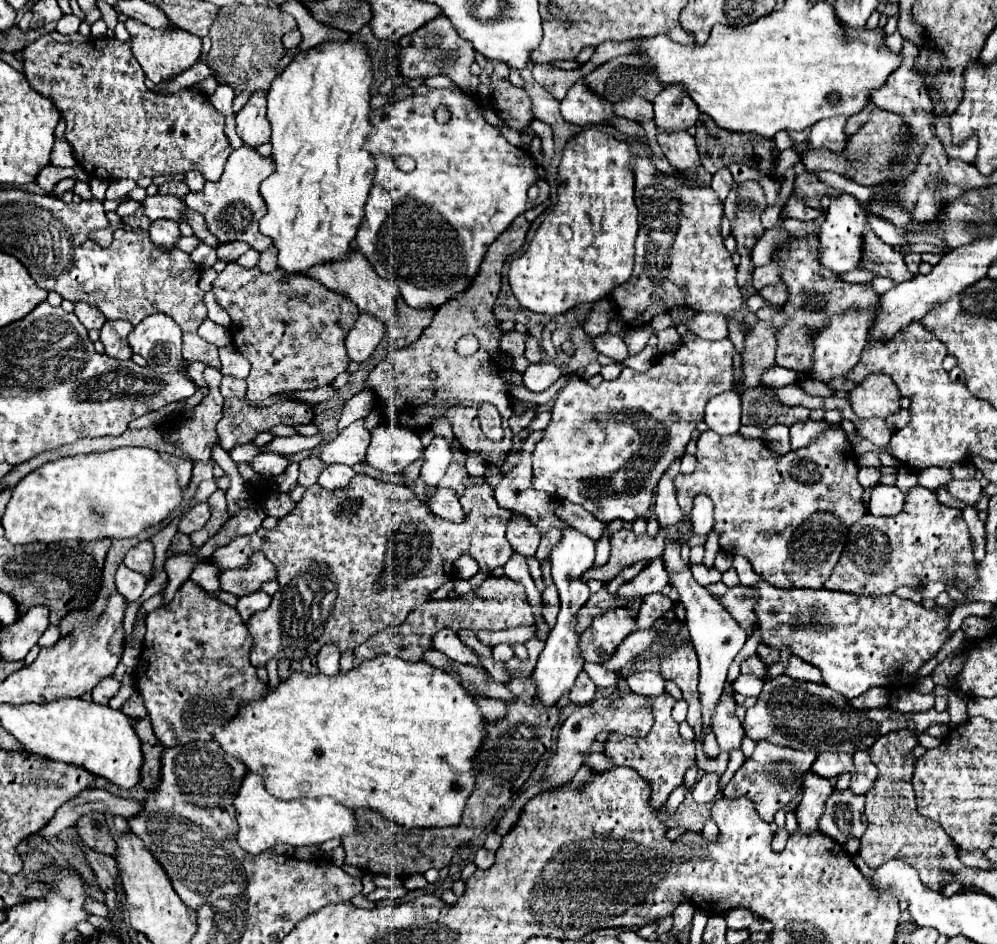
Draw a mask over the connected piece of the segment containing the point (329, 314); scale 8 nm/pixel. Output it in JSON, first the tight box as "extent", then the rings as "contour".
{"extent":[212,262,358,402],"contour":[[[228,262],[226,268],[218,274],[218,278],[212,284],[212,292],[216,294],[218,304],[228,310],[232,318],[232,338],[236,348],[244,354],[244,358],[250,360],[252,368],[246,378],[248,392],[246,398],[260,402],[268,396],[282,394],[282,392],[298,392],[298,390],[312,390],[326,384],[332,384],[338,374],[348,370],[350,358],[346,354],[346,334],[350,332],[352,324],[358,318],[358,308],[352,304],[348,296],[342,292],[332,292],[320,280],[302,276],[302,274],[282,274],[282,270],[276,272],[260,272],[254,268],[242,268],[236,262]]]}

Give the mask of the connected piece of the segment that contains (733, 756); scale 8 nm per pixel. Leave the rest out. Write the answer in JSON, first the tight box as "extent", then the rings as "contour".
{"extent":[720,748,746,788],"contour":[[[734,748],[732,752],[730,752],[730,760],[728,760],[728,768],[726,768],[726,772],[722,774],[722,778],[720,778],[720,786],[724,788],[730,780],[732,780],[732,776],[734,776],[734,772],[742,766],[742,762],[746,760],[746,756],[744,756],[744,752],[742,752],[742,748]]]}

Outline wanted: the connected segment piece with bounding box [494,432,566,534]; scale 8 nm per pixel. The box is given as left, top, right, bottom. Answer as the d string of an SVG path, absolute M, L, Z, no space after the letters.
M534 432L534 434L530 434L528 440L524 440L524 444L522 444L524 448L522 448L520 454L518 454L518 464L512 466L512 468L500 478L498 486L494 488L494 498L496 498L498 506L528 516L528 518L540 528L540 532L544 534L544 532L548 532L548 528L552 528L552 526L564 528L566 524L560 522L560 520L556 520L556 514L552 512L552 504L554 504L552 496L548 496L546 492L538 492L538 490L532 488L532 458L530 458L530 456L532 456L532 448L534 448L536 440L540 440L540 436L542 436L542 432Z

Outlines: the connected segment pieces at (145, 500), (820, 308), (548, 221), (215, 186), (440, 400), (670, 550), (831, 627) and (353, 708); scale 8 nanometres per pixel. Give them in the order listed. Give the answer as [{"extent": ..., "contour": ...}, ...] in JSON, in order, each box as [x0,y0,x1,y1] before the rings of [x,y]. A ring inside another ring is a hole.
[{"extent":[2,446,182,544],"contour":[[[124,446],[108,452],[90,452],[60,458],[40,466],[24,476],[12,492],[12,498],[2,516],[2,526],[12,544],[28,542],[56,542],[56,540],[98,540],[98,538],[130,538],[144,528],[162,522],[180,506],[182,488],[178,486],[176,470],[160,458],[152,448]]]},{"extent":[774,236,880,376],"contour":[[[816,236],[792,238],[790,244],[778,248],[774,258],[780,258],[780,264],[784,264],[784,284],[790,288],[784,304],[786,324],[776,328],[776,364],[794,370],[798,376],[808,376],[814,352],[812,332],[826,328],[834,316],[846,314],[852,308],[870,308],[874,316],[878,316],[880,294],[872,288],[872,284],[848,284],[840,278],[840,274],[824,268]],[[788,246],[792,246],[790,252],[786,252]]]},{"extent":[510,126,638,316],"contour":[[[596,126],[588,128],[588,130],[582,130],[578,132],[576,136],[572,136],[566,146],[564,146],[564,152],[562,152],[562,160],[560,160],[560,166],[558,166],[558,202],[554,206],[554,210],[550,212],[550,216],[546,216],[540,224],[540,228],[536,230],[530,246],[526,248],[526,252],[518,258],[514,258],[510,262],[510,286],[512,286],[512,292],[514,296],[518,298],[518,302],[532,310],[532,312],[540,312],[540,314],[548,314],[548,316],[556,316],[556,314],[564,314],[568,310],[572,310],[576,304],[582,304],[582,302],[596,302],[596,300],[602,300],[606,296],[610,296],[612,288],[624,284],[630,276],[632,276],[632,268],[634,268],[634,240],[638,236],[638,208],[636,208],[636,202],[634,202],[634,164],[636,164],[636,156],[632,154],[632,148],[628,142],[622,142],[622,140],[616,140],[612,136],[608,136],[606,132],[600,132]],[[566,226],[568,230],[572,230],[572,238],[564,238],[560,228]]]},{"extent":[184,144,276,252],"contour":[[[242,144],[228,156],[222,178],[218,182],[206,182],[206,186],[200,192],[188,192],[184,202],[188,204],[188,208],[198,210],[206,218],[210,232],[220,240],[220,244],[232,240],[244,240],[252,248],[264,252],[266,248],[272,246],[272,240],[264,236],[258,228],[260,218],[266,214],[266,204],[260,194],[260,184],[274,172],[274,168],[276,162],[272,160],[272,156],[264,158],[258,154],[256,148]]]},{"extent":[366,202,548,462],"contour":[[[548,202],[518,216],[512,222],[512,226],[488,248],[472,284],[464,292],[460,292],[456,298],[452,298],[450,302],[442,304],[436,310],[432,324],[422,332],[422,336],[416,342],[392,352],[370,372],[366,386],[374,394],[378,394],[376,396],[378,400],[375,400],[379,401],[376,408],[383,416],[386,416],[387,424],[406,426],[412,430],[426,430],[438,416],[438,408],[448,402],[450,410],[446,416],[448,416],[450,426],[454,428],[456,438],[464,446],[464,450],[476,450],[486,458],[484,462],[494,462],[492,458],[498,458],[500,454],[504,454],[512,448],[512,430],[508,426],[508,418],[512,416],[510,394],[506,392],[504,380],[500,376],[496,376],[498,364],[492,360],[492,354],[500,350],[498,338],[502,334],[502,330],[498,328],[498,320],[492,314],[492,306],[494,306],[494,300],[500,290],[500,272],[502,272],[504,260],[524,244],[530,224],[534,222],[534,218],[538,214],[542,214],[546,210],[546,206],[548,206]],[[466,334],[476,336],[480,342],[478,352],[468,358],[458,356],[454,350],[454,344],[458,342],[458,338],[462,338]],[[430,372],[436,372],[438,378],[428,380]],[[482,400],[494,404],[500,410],[502,430],[504,430],[504,438],[500,442],[488,440],[478,424],[476,408]],[[456,402],[460,402],[460,404],[454,406]]]},{"extent":[664,542,748,728],"contour":[[[678,542],[668,544],[664,550],[664,566],[668,566],[670,572],[670,584],[676,586],[680,594],[680,604],[686,608],[686,626],[690,630],[692,644],[696,648],[698,660],[700,660],[700,700],[702,700],[702,712],[704,712],[704,728],[710,726],[712,706],[716,706],[716,700],[720,698],[720,692],[726,682],[728,666],[734,660],[734,656],[742,650],[748,634],[740,628],[740,624],[726,612],[726,608],[716,602],[712,594],[708,594],[690,572],[690,566],[680,558],[680,546]]]},{"extent":[754,582,948,698],"contour":[[[768,582],[754,586],[754,594],[760,598],[754,612],[758,616],[758,626],[762,628],[764,644],[772,648],[790,646],[796,656],[814,664],[822,670],[826,686],[840,692],[846,698],[856,698],[864,694],[870,686],[882,686],[890,690],[908,688],[906,678],[914,676],[922,664],[926,664],[948,638],[948,610],[942,606],[928,609],[912,600],[902,600],[896,594],[884,596],[858,596],[848,592],[832,592],[826,588],[810,590],[782,590]]]},{"extent":[214,654,484,830],"contour":[[[378,654],[376,658],[364,660],[360,666],[354,666],[348,672],[338,672],[334,676],[326,674],[306,674],[306,672],[292,672],[290,678],[280,680],[276,688],[268,688],[266,696],[262,700],[252,700],[246,704],[240,704],[240,710],[236,716],[224,724],[220,730],[214,730],[214,740],[222,746],[222,750],[240,760],[250,772],[260,772],[264,776],[264,786],[270,794],[274,794],[280,800],[292,800],[292,798],[322,798],[330,796],[338,800],[340,804],[348,808],[376,808],[386,818],[392,818],[402,828],[410,830],[414,826],[418,828],[432,828],[432,826],[454,826],[460,822],[464,804],[468,794],[474,788],[474,770],[472,760],[476,756],[476,750],[482,744],[484,738],[484,716],[476,708],[474,698],[464,692],[464,688],[448,674],[440,672],[424,662],[406,662],[402,658],[390,656],[390,654]]]}]

